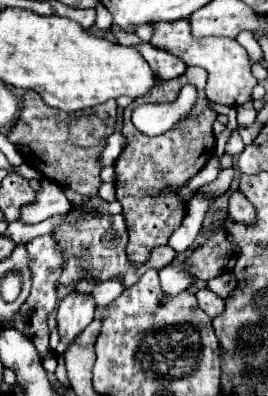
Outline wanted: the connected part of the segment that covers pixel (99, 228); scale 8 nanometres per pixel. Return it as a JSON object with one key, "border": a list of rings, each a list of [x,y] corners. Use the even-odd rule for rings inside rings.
{"border":[[[83,205],[81,207],[81,215],[77,221],[73,223],[61,223],[53,233],[51,233],[63,253],[63,273],[59,277],[59,283],[69,287],[69,285],[75,285],[77,281],[85,279],[85,277],[91,277],[91,279],[97,279],[97,281],[107,281],[107,279],[113,279],[117,277],[123,287],[133,287],[141,275],[149,269],[163,269],[167,267],[175,257],[177,253],[171,249],[170,246],[157,247],[151,252],[149,261],[139,266],[133,267],[127,263],[125,259],[125,245],[127,245],[127,229],[125,229],[125,221],[123,221],[123,215],[101,215],[101,213],[95,213],[93,207],[89,205]]]}

